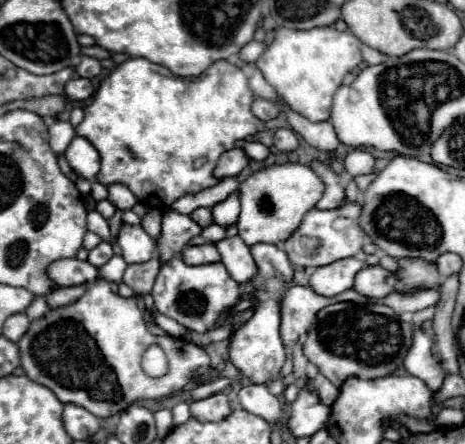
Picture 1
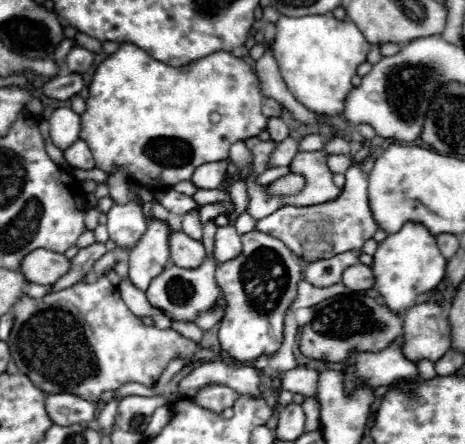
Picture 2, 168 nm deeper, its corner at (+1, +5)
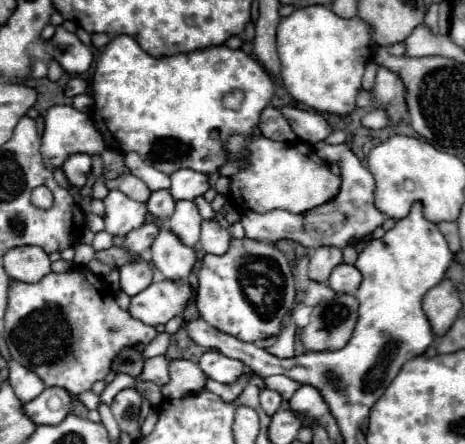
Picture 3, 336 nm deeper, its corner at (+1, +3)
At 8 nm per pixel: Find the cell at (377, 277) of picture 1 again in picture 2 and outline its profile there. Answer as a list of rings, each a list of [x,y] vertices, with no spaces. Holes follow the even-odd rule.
[[[354,264],[352,268],[346,268],[342,274],[342,284],[350,288],[352,292],[362,292],[374,286],[374,274],[372,268],[366,264]]]

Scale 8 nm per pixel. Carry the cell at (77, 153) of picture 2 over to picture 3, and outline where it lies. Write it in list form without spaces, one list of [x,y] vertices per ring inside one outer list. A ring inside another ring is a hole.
[[[72,154],[66,158],[64,162],[64,172],[70,180],[72,186],[76,188],[82,188],[90,176],[90,170],[92,170],[92,158],[88,154]]]

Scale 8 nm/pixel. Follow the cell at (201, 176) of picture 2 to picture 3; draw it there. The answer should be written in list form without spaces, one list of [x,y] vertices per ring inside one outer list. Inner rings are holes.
[[[178,170],[170,176],[170,180],[170,192],[176,200],[196,200],[198,196],[204,196],[206,190],[210,190],[208,176],[196,170]]]

